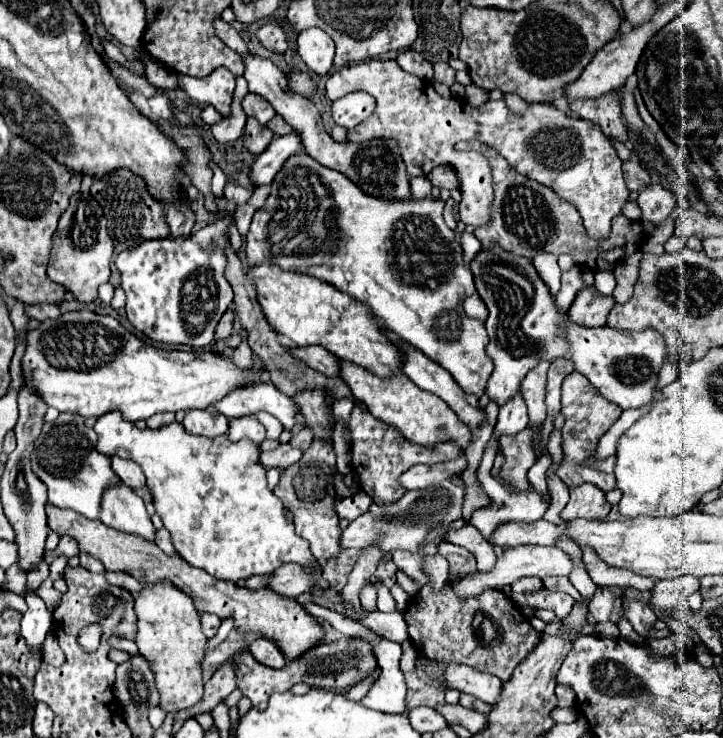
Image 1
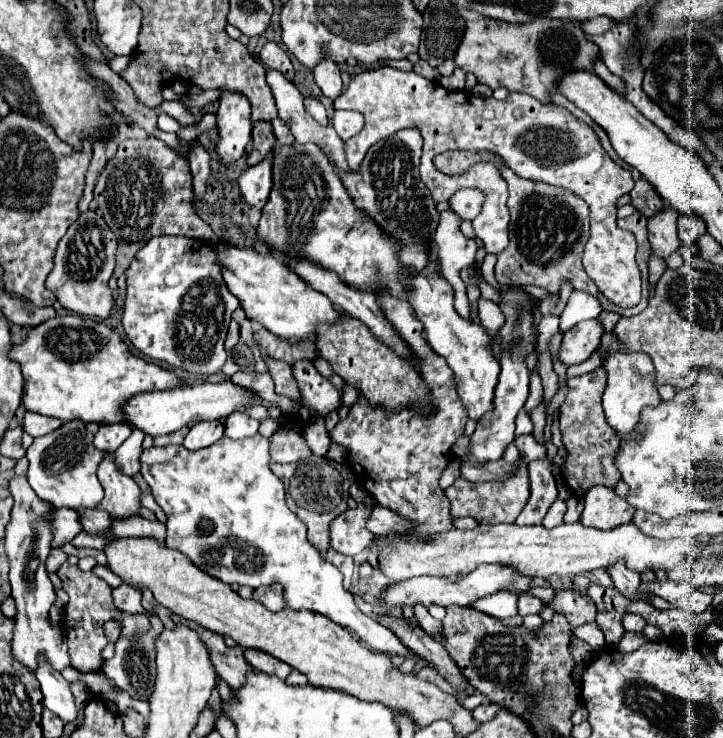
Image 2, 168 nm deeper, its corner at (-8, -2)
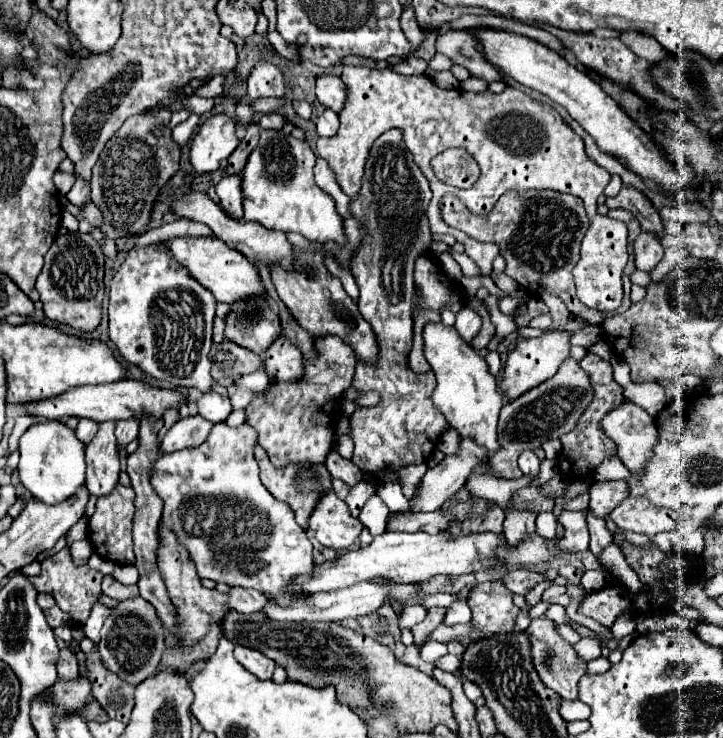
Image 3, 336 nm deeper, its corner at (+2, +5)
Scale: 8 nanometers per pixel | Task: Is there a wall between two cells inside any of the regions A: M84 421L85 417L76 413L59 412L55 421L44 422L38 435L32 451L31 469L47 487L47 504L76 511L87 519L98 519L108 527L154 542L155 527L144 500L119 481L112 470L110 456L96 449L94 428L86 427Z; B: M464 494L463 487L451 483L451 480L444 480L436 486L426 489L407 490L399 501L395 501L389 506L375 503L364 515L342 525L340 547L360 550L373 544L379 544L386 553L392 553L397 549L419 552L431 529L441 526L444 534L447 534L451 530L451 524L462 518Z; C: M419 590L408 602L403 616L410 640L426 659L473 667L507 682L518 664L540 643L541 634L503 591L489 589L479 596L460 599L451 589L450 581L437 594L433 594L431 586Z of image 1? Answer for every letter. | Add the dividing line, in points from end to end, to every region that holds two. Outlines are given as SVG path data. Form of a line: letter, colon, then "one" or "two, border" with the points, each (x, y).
A: two, border (118, 481), (110, 484), (102, 492), (98, 518)
B: one
C: one

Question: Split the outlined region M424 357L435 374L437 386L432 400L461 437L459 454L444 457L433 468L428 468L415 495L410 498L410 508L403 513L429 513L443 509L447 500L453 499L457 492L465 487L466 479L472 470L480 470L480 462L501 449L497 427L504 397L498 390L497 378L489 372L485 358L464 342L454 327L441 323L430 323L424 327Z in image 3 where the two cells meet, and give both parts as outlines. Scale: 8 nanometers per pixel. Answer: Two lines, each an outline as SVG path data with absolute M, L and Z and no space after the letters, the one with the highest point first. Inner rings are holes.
M430 323L424 327L424 357L435 374L437 386L432 400L462 439L476 443L489 455L501 449L497 427L504 397L498 390L497 378L489 372L485 358L464 342L454 327Z
M459 439L459 454L449 457L444 457L441 462L438 462L433 468L428 468L425 472L421 483L418 485L415 495L410 498L410 508L404 510L403 513L429 513L435 510L443 509L444 503L447 500L453 499L457 492L465 487L466 479L472 470L480 470L480 462L484 457L489 457L488 451L483 451L476 443L471 442L469 439Z

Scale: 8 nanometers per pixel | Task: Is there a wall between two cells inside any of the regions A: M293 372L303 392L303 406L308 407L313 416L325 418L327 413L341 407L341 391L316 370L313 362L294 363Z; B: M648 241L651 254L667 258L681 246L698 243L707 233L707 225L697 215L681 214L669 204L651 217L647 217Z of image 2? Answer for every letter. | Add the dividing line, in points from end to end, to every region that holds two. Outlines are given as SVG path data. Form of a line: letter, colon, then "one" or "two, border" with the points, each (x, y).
A: one
B: two, border (680, 213), (677, 218), (676, 234), (681, 243)

